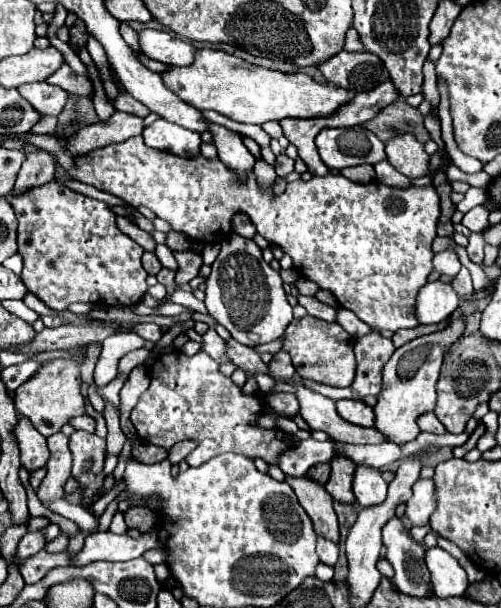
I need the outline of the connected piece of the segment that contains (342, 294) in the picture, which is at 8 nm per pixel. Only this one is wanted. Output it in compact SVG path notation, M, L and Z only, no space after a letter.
M133 136L125 142L111 144L101 150L93 150L87 156L75 160L75 168L67 170L79 182L91 184L103 192L123 198L131 206L147 206L169 226L195 242L219 242L221 232L231 232L231 218L237 212L243 212L257 226L257 232L273 244L279 244L285 254L293 258L293 266L309 280L319 284L319 288L333 292L339 306L355 312L365 324L375 330L399 330L413 328L413 304L419 288L427 283L431 273L433 250L431 242L437 236L437 220L441 214L439 194L433 184L427 186L409 186L409 188L391 188L379 186L381 182L355 184L341 174L327 174L325 178L313 176L309 182L295 180L287 184L287 190L271 198L271 188L261 192L253 172L247 178L247 184L237 184L235 174L223 166L221 160L181 158L163 150L145 146L141 136Z

